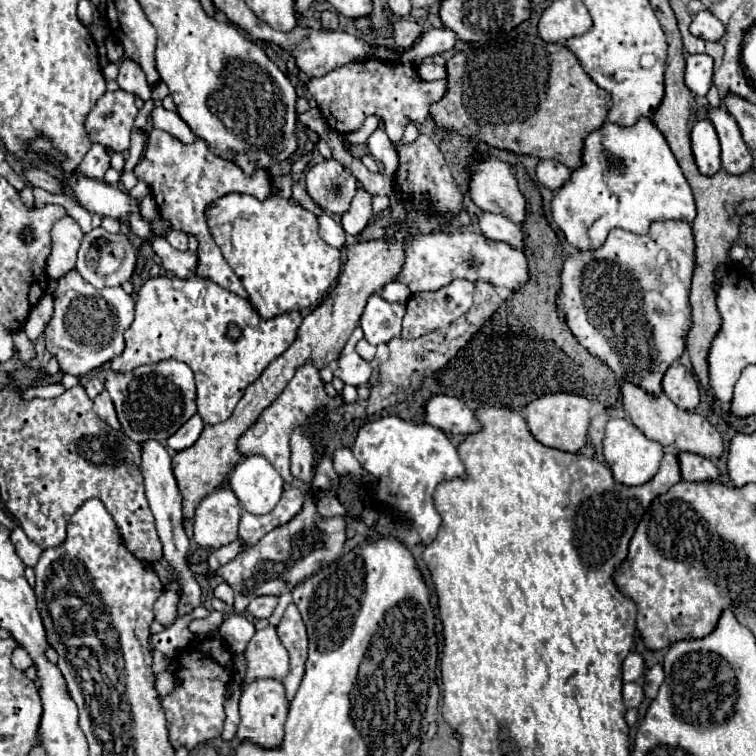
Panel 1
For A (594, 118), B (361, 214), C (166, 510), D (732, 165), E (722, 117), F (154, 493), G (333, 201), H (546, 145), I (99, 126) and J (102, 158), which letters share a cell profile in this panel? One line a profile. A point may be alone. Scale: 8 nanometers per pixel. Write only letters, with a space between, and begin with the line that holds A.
A H
B
C F
D E
G
I
J

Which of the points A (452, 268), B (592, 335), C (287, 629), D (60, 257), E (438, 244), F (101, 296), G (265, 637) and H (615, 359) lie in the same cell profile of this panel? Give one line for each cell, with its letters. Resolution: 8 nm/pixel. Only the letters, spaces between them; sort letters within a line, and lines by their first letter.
A E
B H
C
D
F
G

